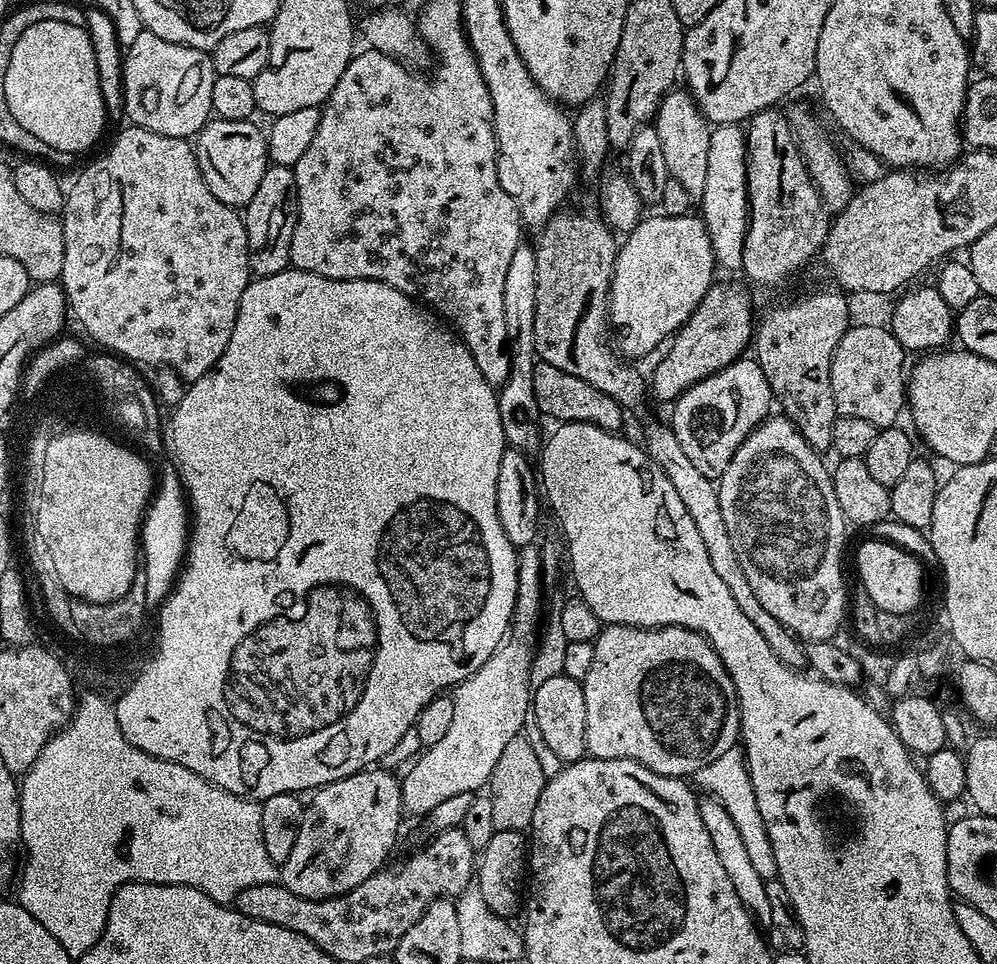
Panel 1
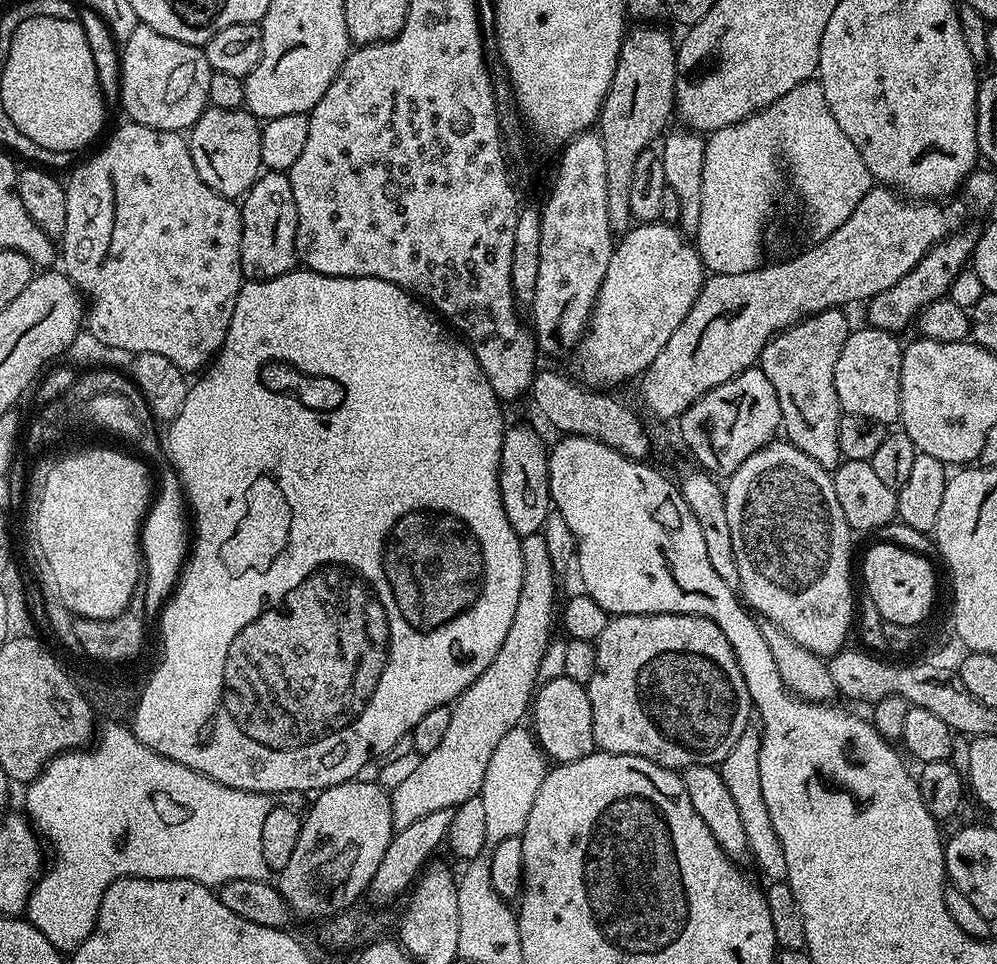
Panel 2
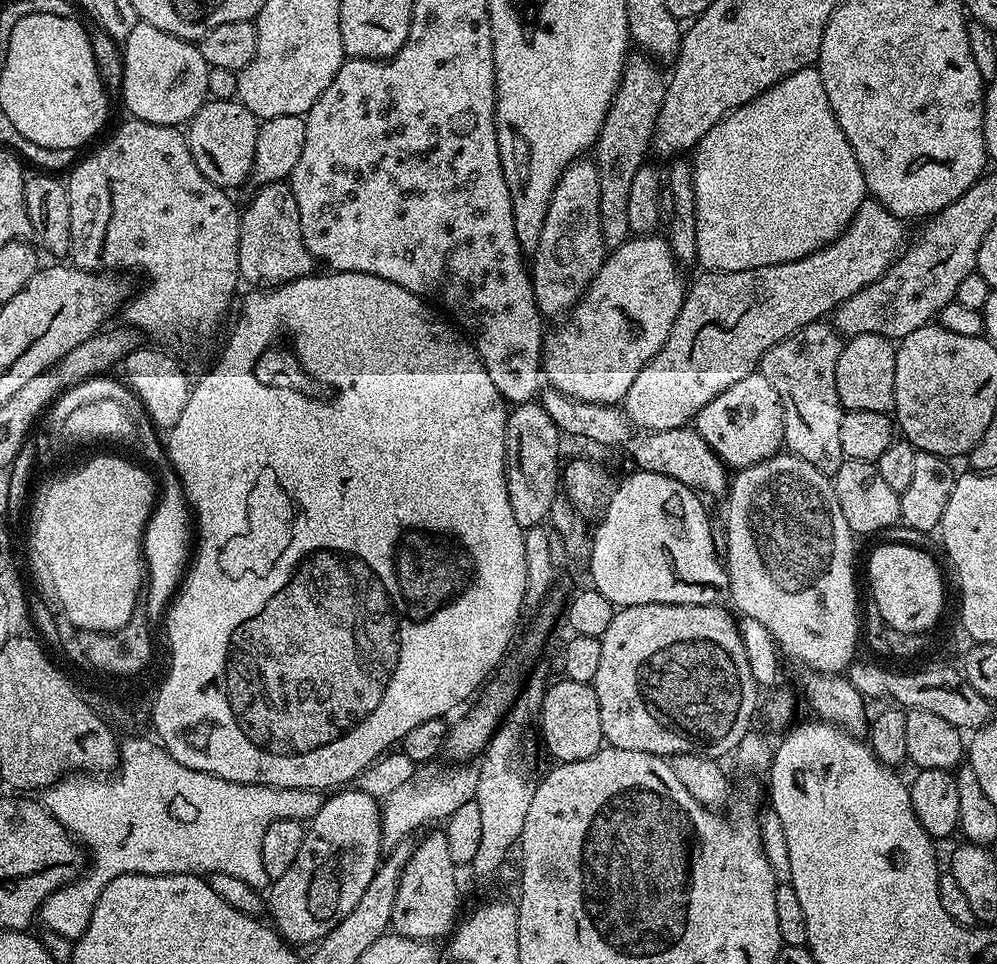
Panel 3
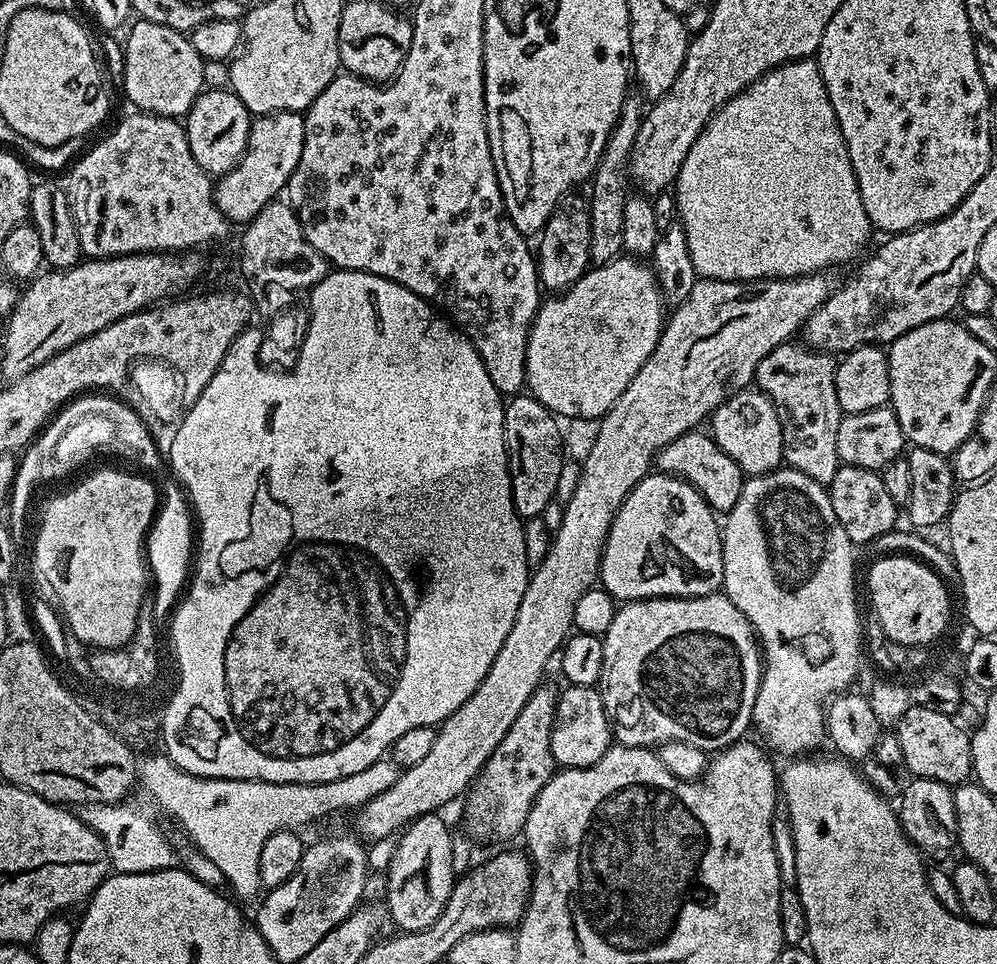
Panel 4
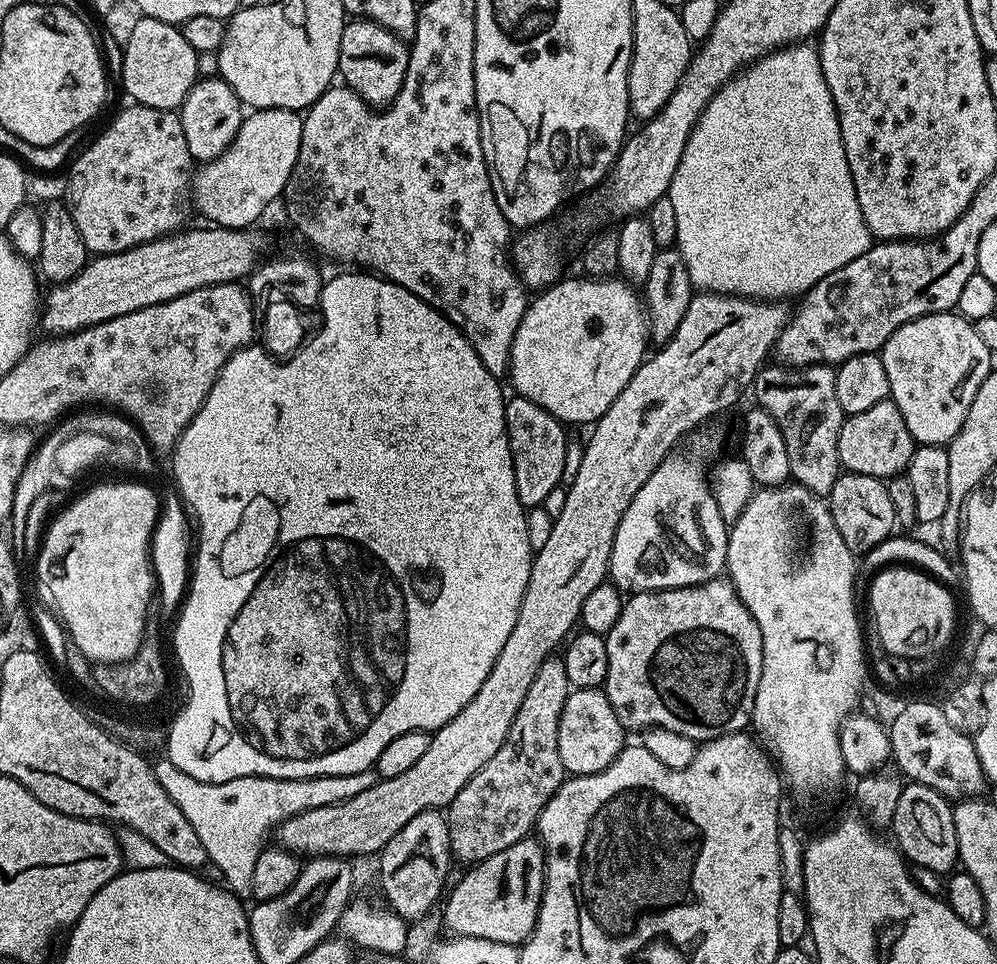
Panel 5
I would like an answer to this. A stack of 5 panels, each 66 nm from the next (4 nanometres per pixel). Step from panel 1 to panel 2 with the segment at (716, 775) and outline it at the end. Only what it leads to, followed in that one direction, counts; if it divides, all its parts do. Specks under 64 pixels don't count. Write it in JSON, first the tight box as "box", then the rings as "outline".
{"box":[718,726,787,882],"outline":[[[750,726],[734,742],[730,754],[721,760],[718,769],[722,781],[729,787],[730,795],[738,806],[738,815],[742,818],[742,830],[746,830],[746,842],[751,859],[756,859],[760,872],[768,882],[787,881],[786,854],[782,854],[782,842],[778,842],[778,834],[774,834],[774,822],[770,822],[770,810],[766,810],[766,798],[762,798],[762,782],[758,774],[758,758],[760,757],[761,729]]]}

